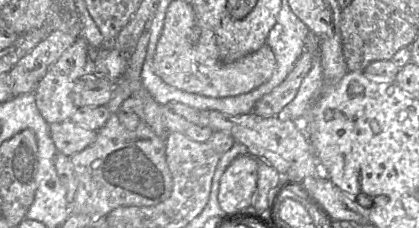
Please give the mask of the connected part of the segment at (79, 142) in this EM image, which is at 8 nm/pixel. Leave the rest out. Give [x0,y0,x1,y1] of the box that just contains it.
[49,120,97,157]

